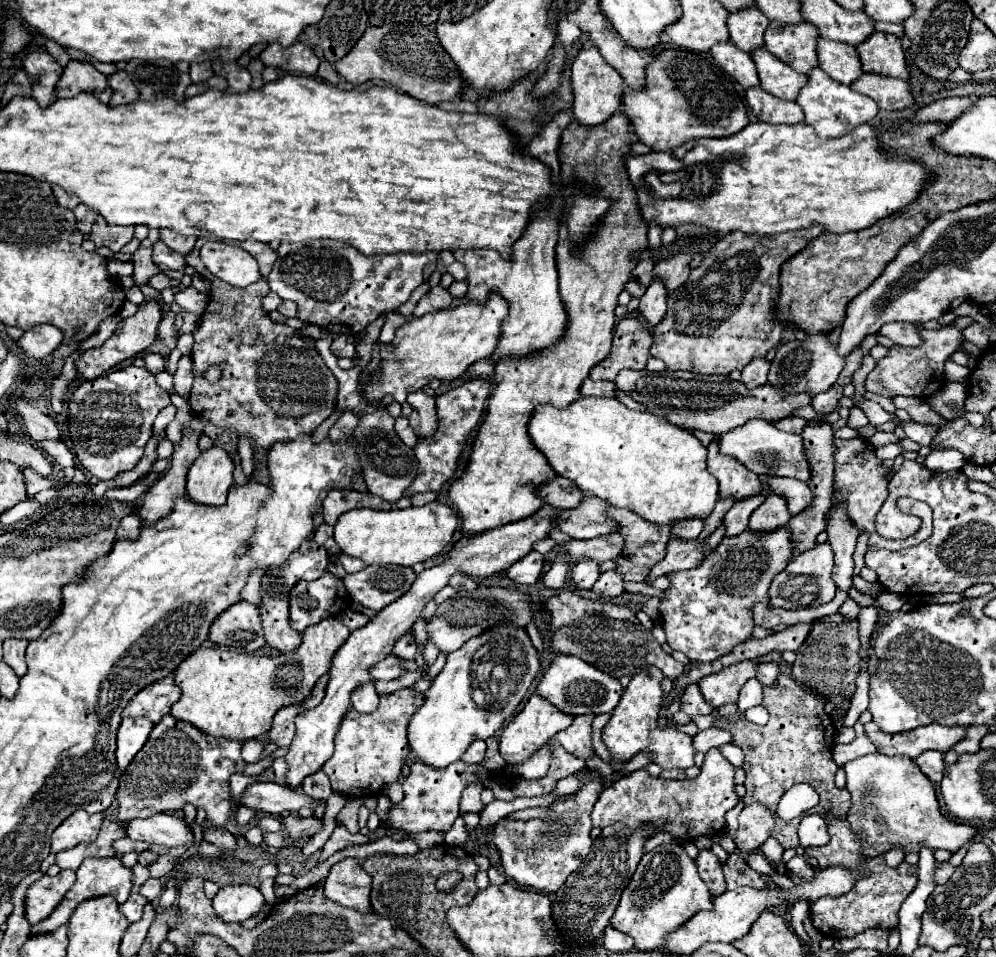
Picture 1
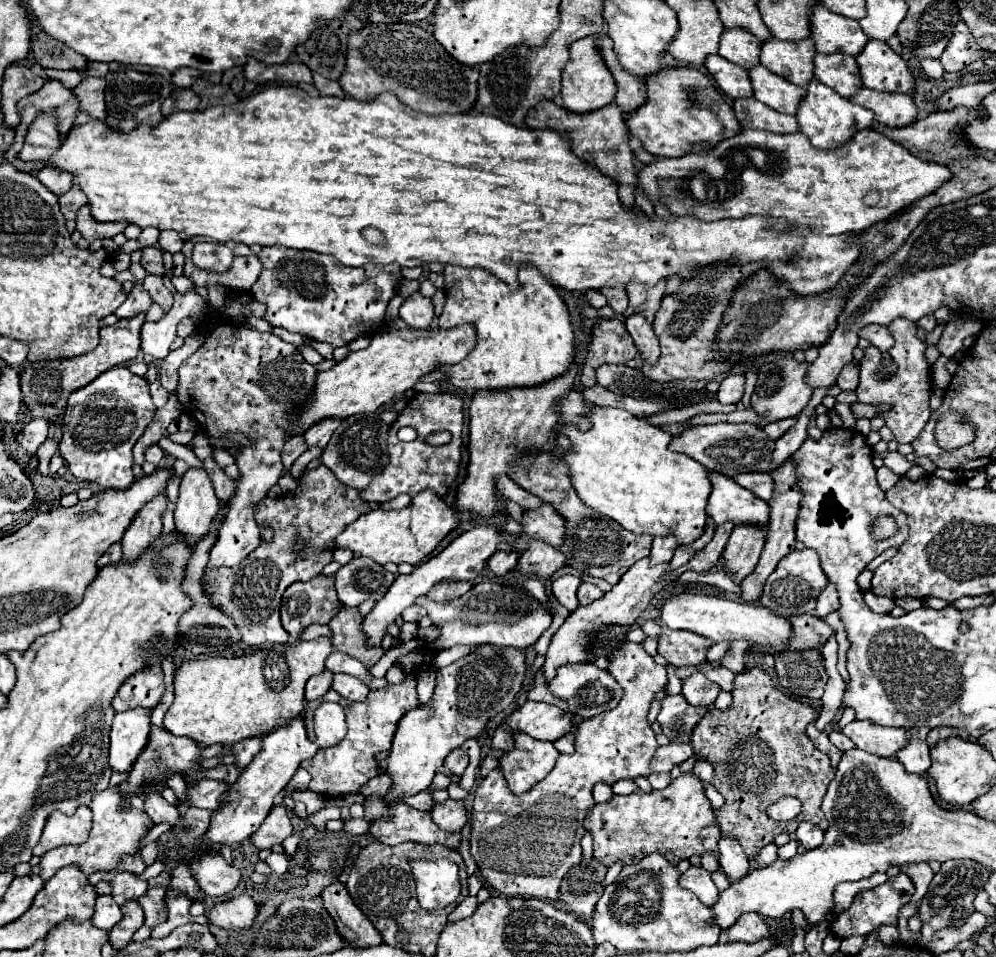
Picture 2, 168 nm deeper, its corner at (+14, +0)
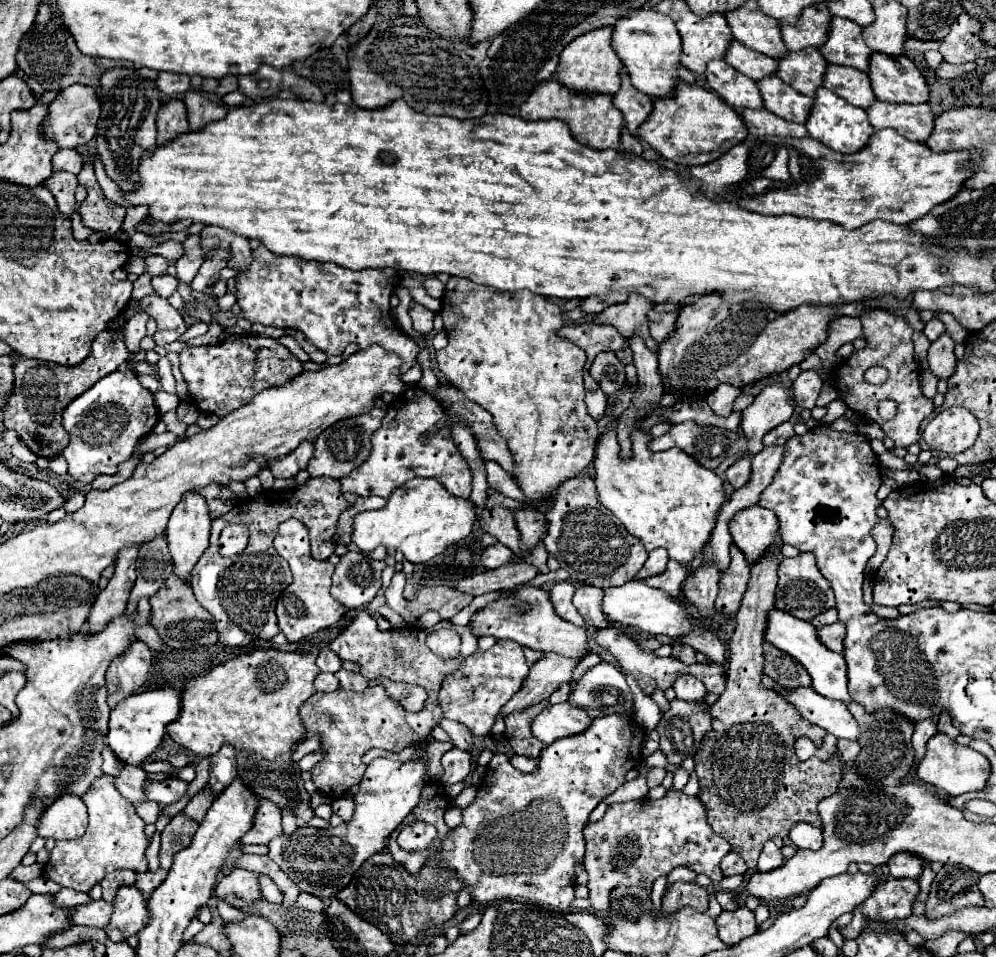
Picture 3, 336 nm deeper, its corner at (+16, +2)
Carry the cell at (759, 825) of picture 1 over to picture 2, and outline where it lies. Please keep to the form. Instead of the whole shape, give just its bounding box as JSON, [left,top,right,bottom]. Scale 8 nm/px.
[718,836,750,882]

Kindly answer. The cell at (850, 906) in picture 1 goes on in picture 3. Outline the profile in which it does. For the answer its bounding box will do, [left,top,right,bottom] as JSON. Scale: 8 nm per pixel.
[842,878,920,938]

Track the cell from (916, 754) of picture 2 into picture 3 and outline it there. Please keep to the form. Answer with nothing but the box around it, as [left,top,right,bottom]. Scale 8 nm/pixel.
[912,716,938,764]

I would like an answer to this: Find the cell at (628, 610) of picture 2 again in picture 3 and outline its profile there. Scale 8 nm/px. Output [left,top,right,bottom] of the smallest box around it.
[500,654,580,718]

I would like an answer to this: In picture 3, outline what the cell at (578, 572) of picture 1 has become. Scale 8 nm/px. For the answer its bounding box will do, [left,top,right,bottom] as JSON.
[550,582,584,626]

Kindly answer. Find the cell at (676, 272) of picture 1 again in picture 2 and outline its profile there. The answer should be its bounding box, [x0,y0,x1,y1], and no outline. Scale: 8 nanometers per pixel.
[624,280,666,322]

